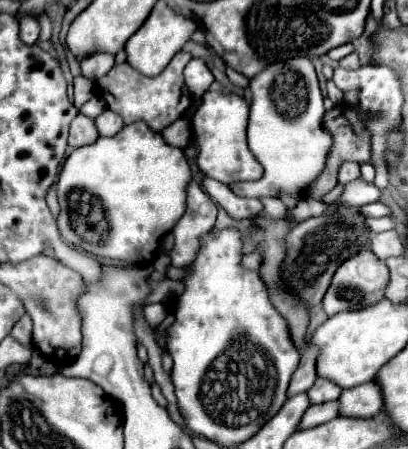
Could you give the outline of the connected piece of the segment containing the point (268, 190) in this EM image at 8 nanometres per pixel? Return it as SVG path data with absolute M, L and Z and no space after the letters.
M303 57L303 59L289 59L289 61L281 61L281 63L271 63L265 71L261 71L259 75L255 75L249 83L249 91L251 91L251 115L249 115L249 127L247 127L247 141L249 141L249 149L255 155L255 159L259 159L259 163L263 165L265 173L259 181L253 183L235 183L229 185L231 191L239 197L281 197L281 195L289 195L293 199L301 199L303 193L311 187L311 183L315 183L315 179L321 175L327 155L331 151L331 133L323 127L323 95L319 89L319 79L317 73L313 69L311 59Z

